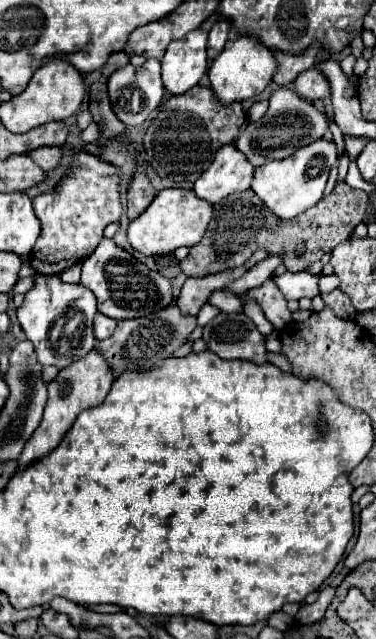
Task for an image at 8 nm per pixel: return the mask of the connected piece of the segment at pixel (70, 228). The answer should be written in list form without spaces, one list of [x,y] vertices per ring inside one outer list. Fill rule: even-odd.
[[[71,151],[71,175],[67,175],[53,191],[41,193],[33,199],[35,215],[41,219],[41,237],[37,239],[31,265],[37,273],[61,273],[89,253],[103,239],[103,231],[109,223],[119,221],[119,183],[117,167],[87,151]]]

